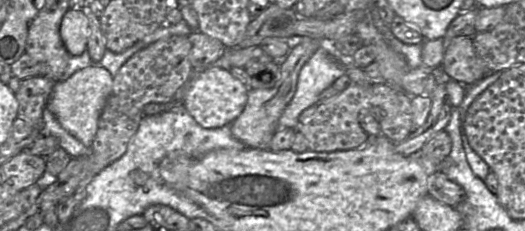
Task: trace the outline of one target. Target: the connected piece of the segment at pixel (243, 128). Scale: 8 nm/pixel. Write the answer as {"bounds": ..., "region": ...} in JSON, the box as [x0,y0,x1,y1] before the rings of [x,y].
{"bounds":[230,37,320,149],"region":[[[310,37],[303,38],[299,44],[293,44],[288,54],[280,61],[281,74],[276,85],[270,89],[249,89],[244,110],[230,124],[232,135],[247,148],[269,149],[271,139],[277,131],[278,120],[295,94],[300,71],[319,45],[320,40]]]}

